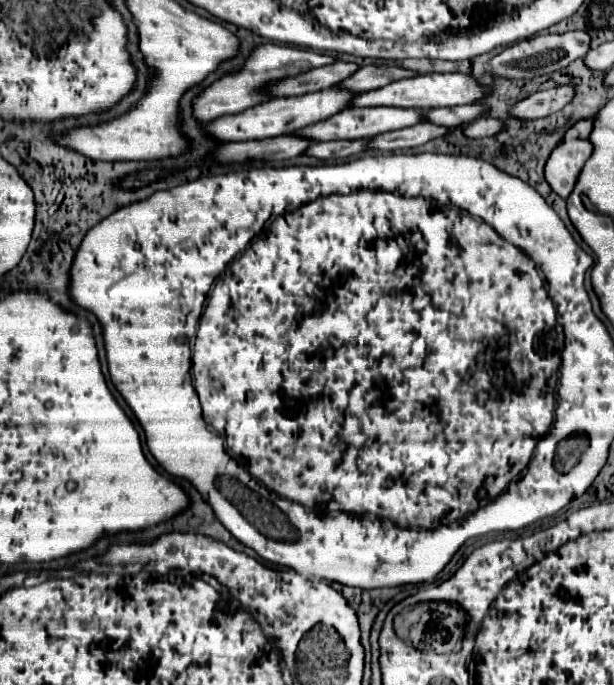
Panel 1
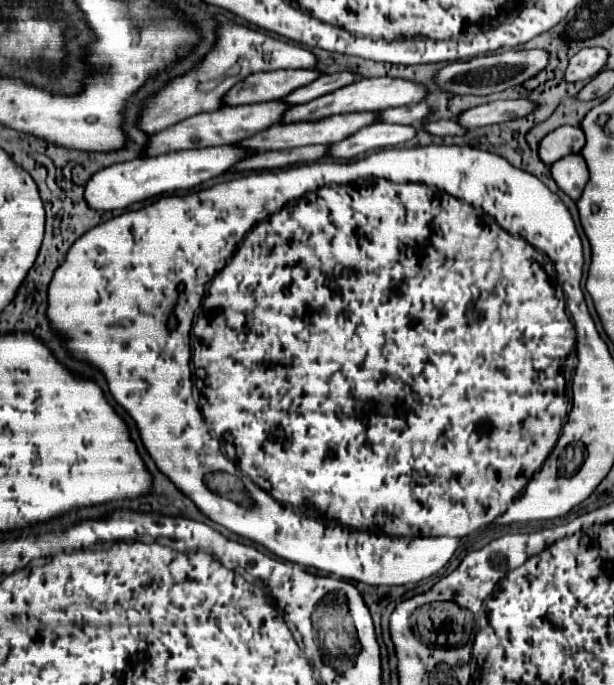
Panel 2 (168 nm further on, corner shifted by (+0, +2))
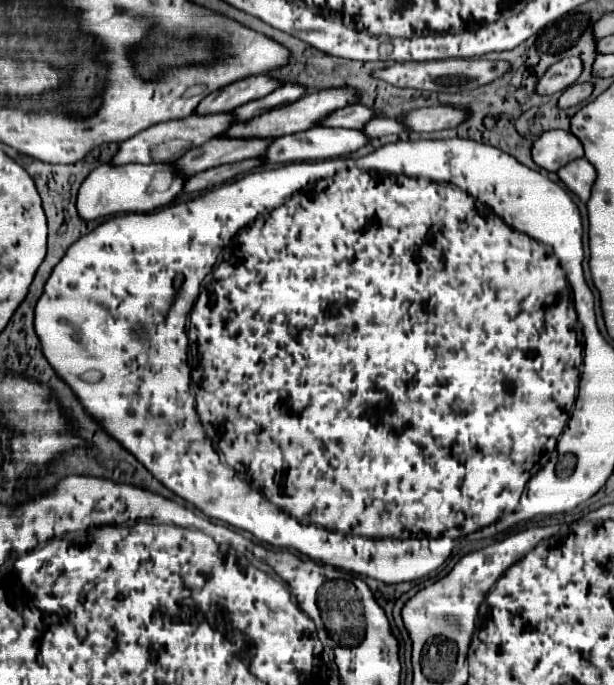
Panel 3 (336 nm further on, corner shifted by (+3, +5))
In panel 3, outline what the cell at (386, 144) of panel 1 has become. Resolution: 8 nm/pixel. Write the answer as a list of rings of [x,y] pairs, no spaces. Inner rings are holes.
[[[316,125],[314,129],[300,131],[294,135],[286,135],[272,141],[272,147],[268,153],[264,153],[266,163],[294,163],[294,161],[318,161],[318,159],[336,159],[342,155],[350,155],[364,147],[370,141],[370,137],[362,129],[334,129],[334,127],[322,127]]]

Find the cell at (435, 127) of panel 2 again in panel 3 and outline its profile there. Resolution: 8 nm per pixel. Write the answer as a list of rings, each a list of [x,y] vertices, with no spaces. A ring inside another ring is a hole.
[[[376,117],[374,121],[370,121],[364,127],[364,133],[370,139],[382,137],[382,135],[390,135],[390,133],[408,133],[408,129],[398,121],[398,119],[388,119],[388,117]]]

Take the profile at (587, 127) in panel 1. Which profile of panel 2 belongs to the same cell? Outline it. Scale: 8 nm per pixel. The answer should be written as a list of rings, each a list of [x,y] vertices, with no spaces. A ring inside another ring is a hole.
[[[561,126],[549,132],[539,144],[539,158],[545,166],[555,164],[557,160],[565,158],[567,154],[581,152],[585,146],[585,134],[581,128],[575,126]]]

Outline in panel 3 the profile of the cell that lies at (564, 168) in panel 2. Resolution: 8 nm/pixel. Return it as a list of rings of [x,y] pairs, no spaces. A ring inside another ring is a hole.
[[[574,159],[558,169],[558,177],[580,201],[586,203],[590,197],[590,187],[596,179],[596,169],[586,159]]]

